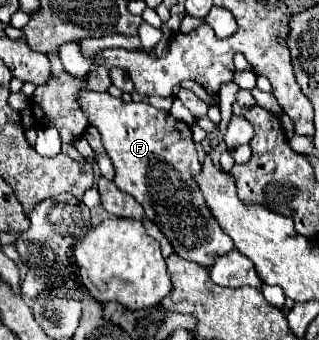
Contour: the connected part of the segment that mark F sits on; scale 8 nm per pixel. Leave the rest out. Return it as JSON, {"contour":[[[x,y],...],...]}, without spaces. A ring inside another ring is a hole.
{"contour":[[[81,90],[77,96],[81,112],[87,116],[89,124],[95,126],[101,134],[107,156],[115,166],[115,184],[119,190],[135,196],[135,200],[145,208],[145,214],[159,226],[159,230],[169,238],[173,250],[181,254],[181,258],[197,262],[201,266],[213,266],[215,258],[229,252],[233,242],[225,236],[225,232],[217,226],[217,220],[209,214],[205,200],[201,198],[201,190],[197,190],[193,182],[193,174],[201,170],[191,128],[185,122],[175,120],[171,114],[153,108],[147,102],[123,102],[121,98],[113,98],[109,92],[93,92]]]}

